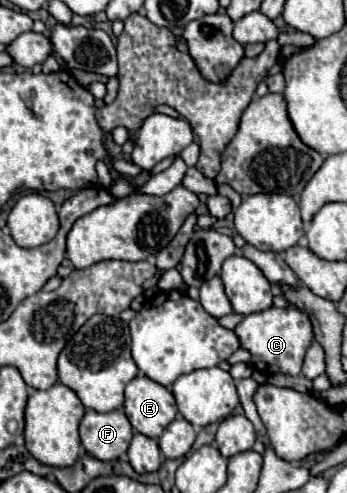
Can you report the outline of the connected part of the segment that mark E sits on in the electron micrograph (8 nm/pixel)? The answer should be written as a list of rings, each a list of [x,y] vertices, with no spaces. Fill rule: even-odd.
[[[137,374],[125,386],[123,410],[131,426],[149,438],[159,438],[167,424],[177,416],[177,404],[171,390],[145,374]]]

